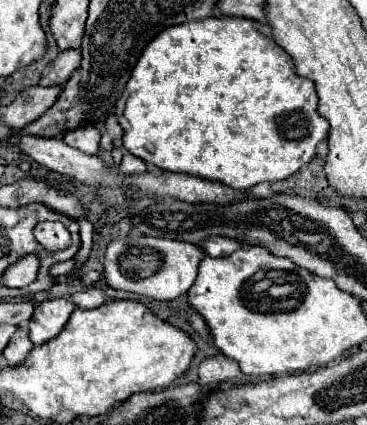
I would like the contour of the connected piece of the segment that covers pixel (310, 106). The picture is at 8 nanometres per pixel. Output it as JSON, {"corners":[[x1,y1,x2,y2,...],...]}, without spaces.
{"corners":[[211,16,205,20,195,20,187,24,177,24,167,28,167,32,161,32,147,48,143,50,141,58,137,60,135,72,131,74,131,80,127,82,127,102,125,108,117,112,119,124,123,126,123,146,137,158,169,172,183,172,191,174,203,180,211,182,221,182,233,190,249,190,251,186,259,182,275,182,283,180,295,172,299,172,305,164,313,160,317,154,317,146,329,138,329,124,317,114,317,92,315,84,307,78,297,76,295,72,295,62,291,56,281,58,281,48,273,38,271,26,263,22,253,22,249,18,233,18,233,16]]}

